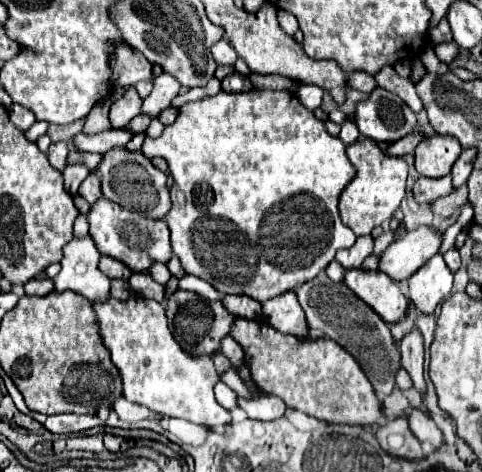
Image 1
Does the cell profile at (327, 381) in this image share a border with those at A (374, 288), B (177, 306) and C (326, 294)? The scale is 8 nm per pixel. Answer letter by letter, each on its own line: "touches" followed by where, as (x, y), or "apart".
A: apart
B: touches (231, 325)
C: touches (359, 364)

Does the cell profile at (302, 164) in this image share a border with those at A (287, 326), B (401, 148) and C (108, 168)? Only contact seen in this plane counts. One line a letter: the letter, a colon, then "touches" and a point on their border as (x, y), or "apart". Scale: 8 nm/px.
A: touches (277, 295)
B: apart
C: touches (170, 201)

